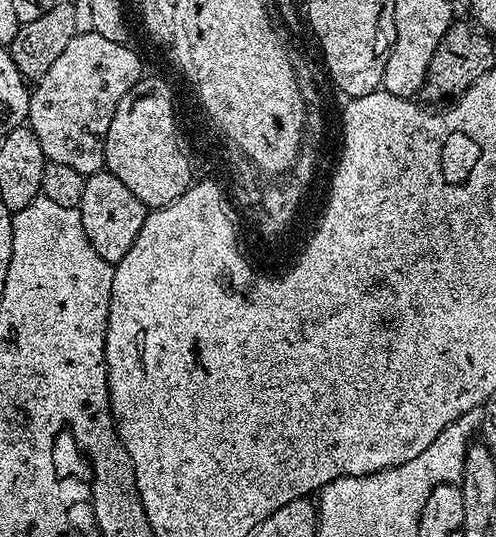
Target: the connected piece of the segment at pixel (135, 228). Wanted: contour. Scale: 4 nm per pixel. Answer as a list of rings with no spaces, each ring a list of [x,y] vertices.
[[[107,171],[85,176],[79,210],[90,247],[94,247],[94,251],[98,251],[98,255],[112,266],[116,266],[122,255],[134,247],[134,239],[138,239],[138,231],[142,231],[142,223],[149,215],[149,210],[122,184],[122,179]]]

